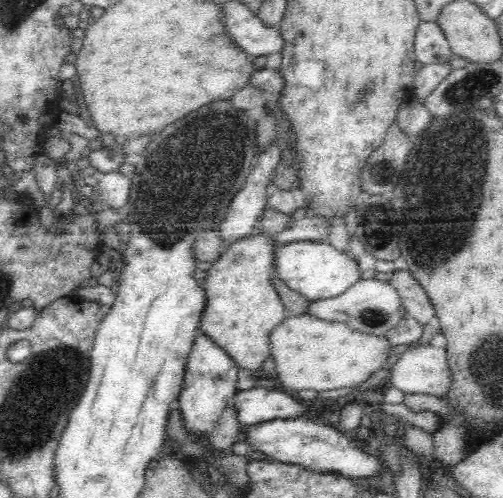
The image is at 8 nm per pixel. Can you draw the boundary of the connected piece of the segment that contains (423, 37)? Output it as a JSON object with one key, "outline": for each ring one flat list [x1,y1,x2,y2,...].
{"outline":[[421,21,414,36,416,61,423,66,436,63,450,64,453,58,449,43,439,25,433,21]]}

